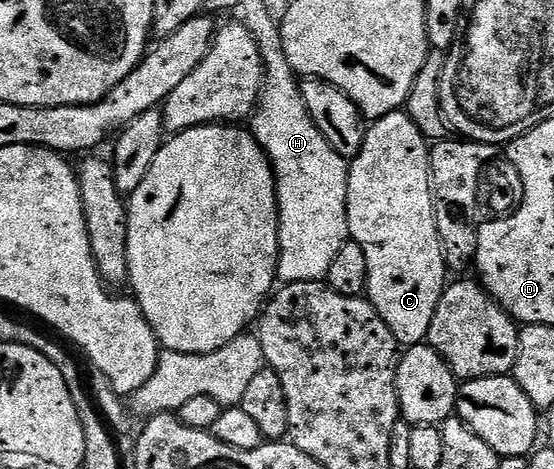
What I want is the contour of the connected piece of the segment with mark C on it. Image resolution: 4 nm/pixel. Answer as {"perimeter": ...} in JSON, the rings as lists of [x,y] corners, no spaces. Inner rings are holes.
{"perimeter":[[[407,111],[391,112],[367,125],[360,155],[350,161],[346,210],[348,235],[366,254],[367,299],[372,301],[382,322],[390,326],[390,334],[394,334],[401,346],[425,343],[430,322],[434,322],[434,310],[438,310],[438,302],[446,287],[446,265],[432,201],[430,141],[418,126],[414,126]]]}

